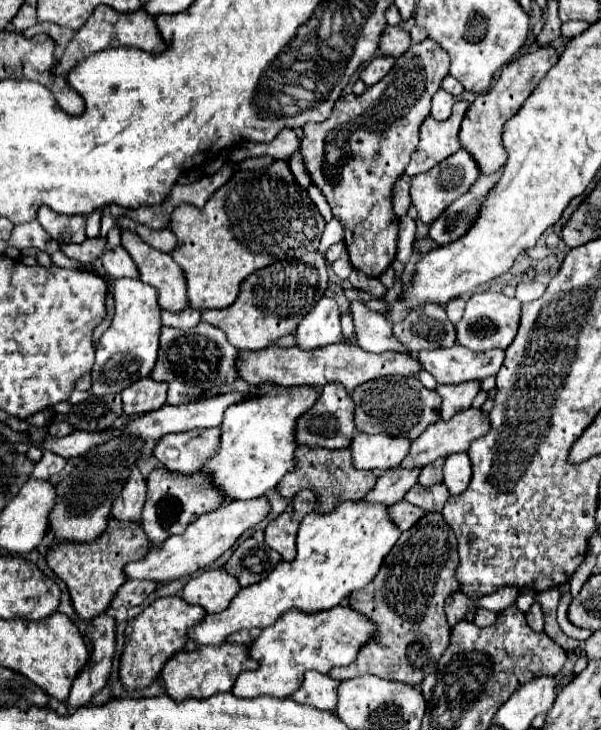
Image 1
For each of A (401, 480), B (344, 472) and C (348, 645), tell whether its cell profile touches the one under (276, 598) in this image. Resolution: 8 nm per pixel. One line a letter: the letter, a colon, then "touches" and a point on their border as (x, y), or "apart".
A: touches (374, 503)
B: touches (337, 506)
C: touches (298, 610)

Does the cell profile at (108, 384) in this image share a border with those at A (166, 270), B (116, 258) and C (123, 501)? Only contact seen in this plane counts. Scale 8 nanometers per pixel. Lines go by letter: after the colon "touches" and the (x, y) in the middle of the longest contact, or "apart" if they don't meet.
A: touches (155, 291)
B: touches (127, 277)
C: apart

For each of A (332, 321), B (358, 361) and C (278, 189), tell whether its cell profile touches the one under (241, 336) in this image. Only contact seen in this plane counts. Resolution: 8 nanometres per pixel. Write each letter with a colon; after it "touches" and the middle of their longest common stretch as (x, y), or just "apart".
A: touches (306, 314)
B: touches (257, 350)
C: touches (253, 272)

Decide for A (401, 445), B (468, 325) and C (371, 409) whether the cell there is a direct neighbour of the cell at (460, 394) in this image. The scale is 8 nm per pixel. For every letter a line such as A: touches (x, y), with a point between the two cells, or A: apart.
A: apart
B: apart
C: touches (441, 401)

